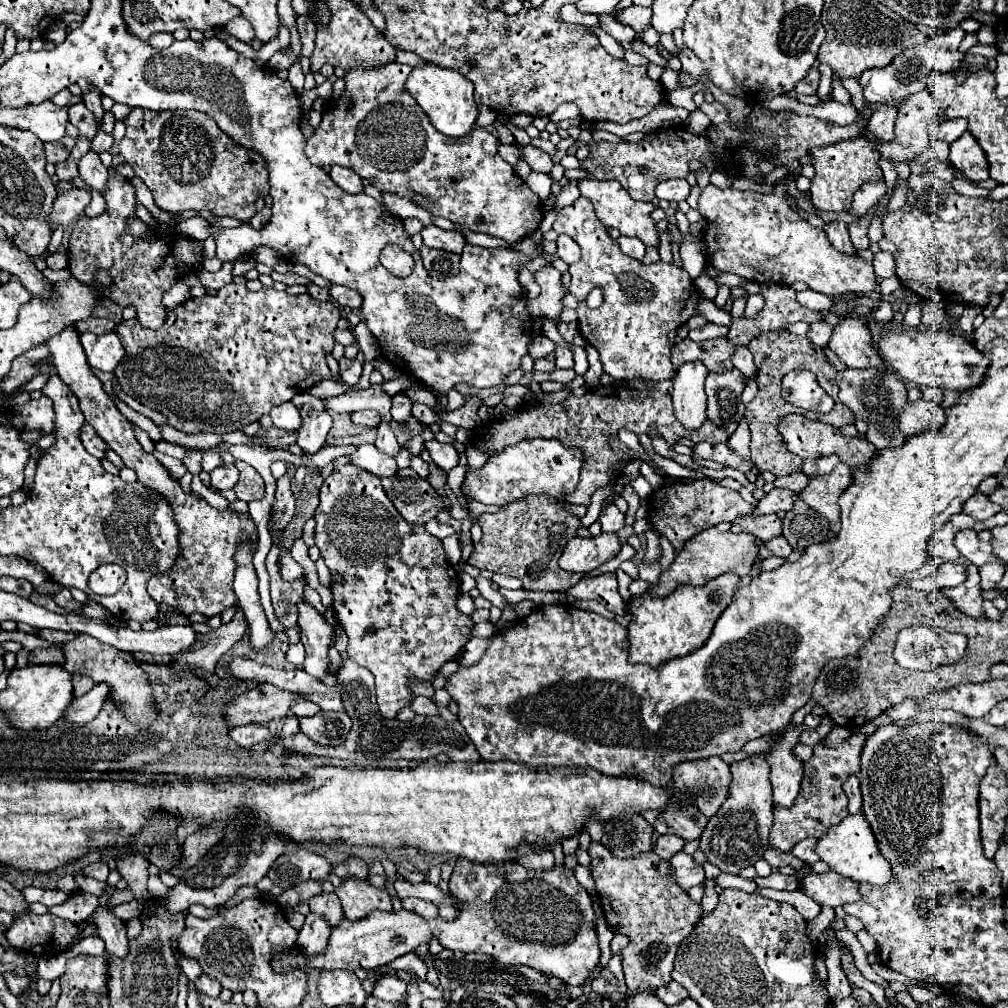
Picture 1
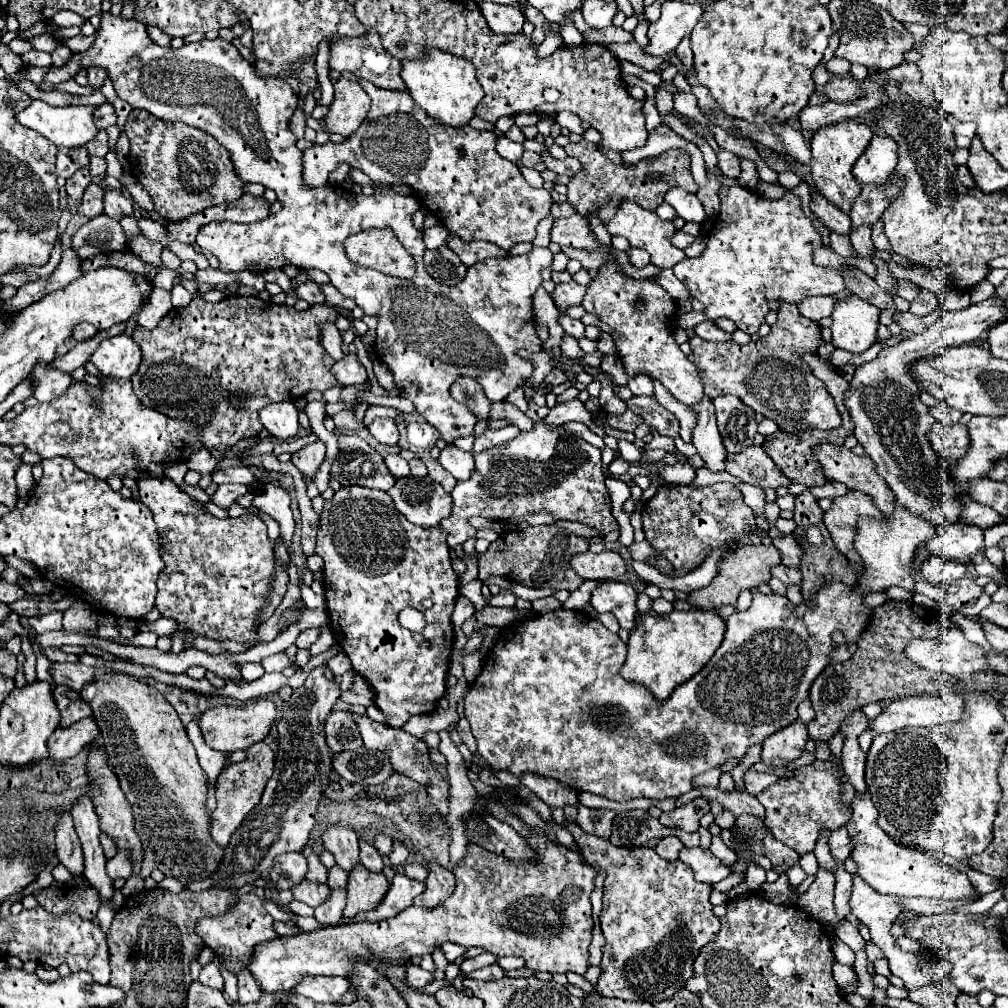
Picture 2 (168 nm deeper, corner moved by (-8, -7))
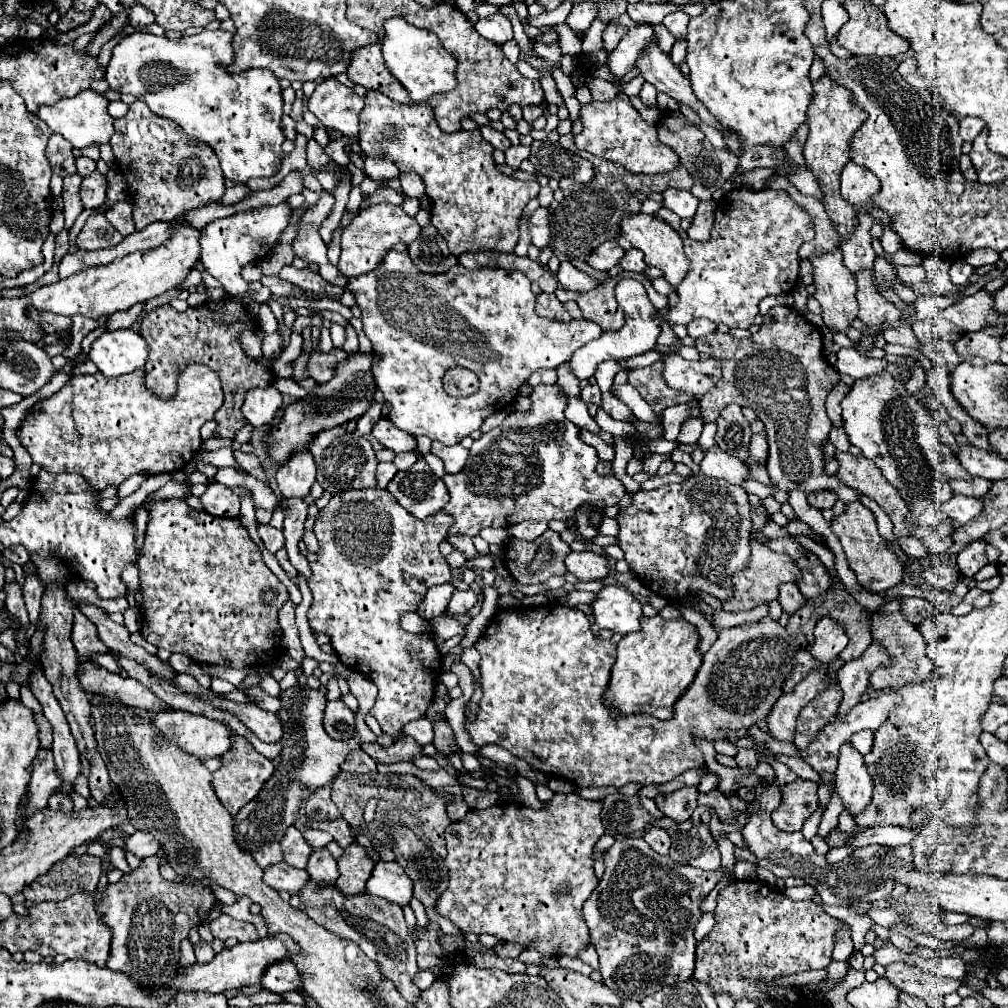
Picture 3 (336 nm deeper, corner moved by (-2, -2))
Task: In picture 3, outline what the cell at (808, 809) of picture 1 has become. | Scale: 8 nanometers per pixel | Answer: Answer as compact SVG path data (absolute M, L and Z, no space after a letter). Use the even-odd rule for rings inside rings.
M796 779L790 785L782 785L782 801L772 813L772 821L782 831L800 831L804 821L818 809L818 783Z

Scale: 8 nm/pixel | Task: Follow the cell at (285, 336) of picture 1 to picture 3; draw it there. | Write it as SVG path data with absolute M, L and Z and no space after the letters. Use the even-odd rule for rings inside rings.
M224 297L220 301L206 301L198 307L188 307L186 311L176 311L170 305L162 305L144 315L140 325L140 335L148 343L148 359L144 365L146 371L146 389L158 395L160 399L172 399L178 391L178 375L192 363L206 365L218 373L224 389L224 405L214 415L218 427L215 437L234 439L236 431L246 425L246 419L240 411L244 397L250 389L270 387L276 379L274 371L264 363L246 355L240 345L240 335L244 331L262 331L256 317L252 317L250 307L236 301L234 297Z

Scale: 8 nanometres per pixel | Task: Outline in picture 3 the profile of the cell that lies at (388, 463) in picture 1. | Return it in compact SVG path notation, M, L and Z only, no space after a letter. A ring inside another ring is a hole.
M340 425L340 427L316 433L308 447L310 447L310 453L314 455L314 461L318 467L316 481L326 491L332 491L332 495L338 491L346 491L346 489L376 487L378 461L376 461L376 455L372 451L372 445L366 437L358 437L354 433L348 433L344 429L344 425Z

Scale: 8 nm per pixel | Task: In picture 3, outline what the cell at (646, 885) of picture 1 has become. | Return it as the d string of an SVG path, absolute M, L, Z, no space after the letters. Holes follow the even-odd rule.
M620 839L606 851L604 877L584 903L584 921L590 929L590 943L600 957L602 983L622 999L642 1001L666 985L688 981L694 973L694 927L702 917L700 905L714 889L722 871L702 871L690 865L674 863L670 857L658 855L644 839Z

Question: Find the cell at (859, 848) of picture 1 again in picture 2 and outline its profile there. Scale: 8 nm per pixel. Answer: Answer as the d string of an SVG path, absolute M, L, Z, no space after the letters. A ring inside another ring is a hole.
M868 792L856 794L852 800L852 818L846 824L854 844L852 860L858 864L858 876L866 884L870 884L876 892L908 896L908 898L924 896L924 898L936 898L948 902L978 898L966 874L942 864L940 860L926 856L920 850L912 850L902 844L896 844L882 828L878 828L876 820L878 820L878 810L874 808L870 794Z

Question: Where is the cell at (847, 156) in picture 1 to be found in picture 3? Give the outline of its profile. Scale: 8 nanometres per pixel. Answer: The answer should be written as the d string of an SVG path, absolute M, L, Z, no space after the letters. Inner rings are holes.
M824 75L822 79L814 81L814 97L806 117L806 123L810 127L804 145L806 167L814 173L818 183L822 183L822 193L826 195L826 213L836 225L840 239L846 239L846 235L856 227L858 219L856 209L840 195L840 171L850 161L850 141L856 129L866 121L866 111L858 111L858 107L850 103L850 91L846 91L844 87L836 87L836 83L828 79L828 75Z

